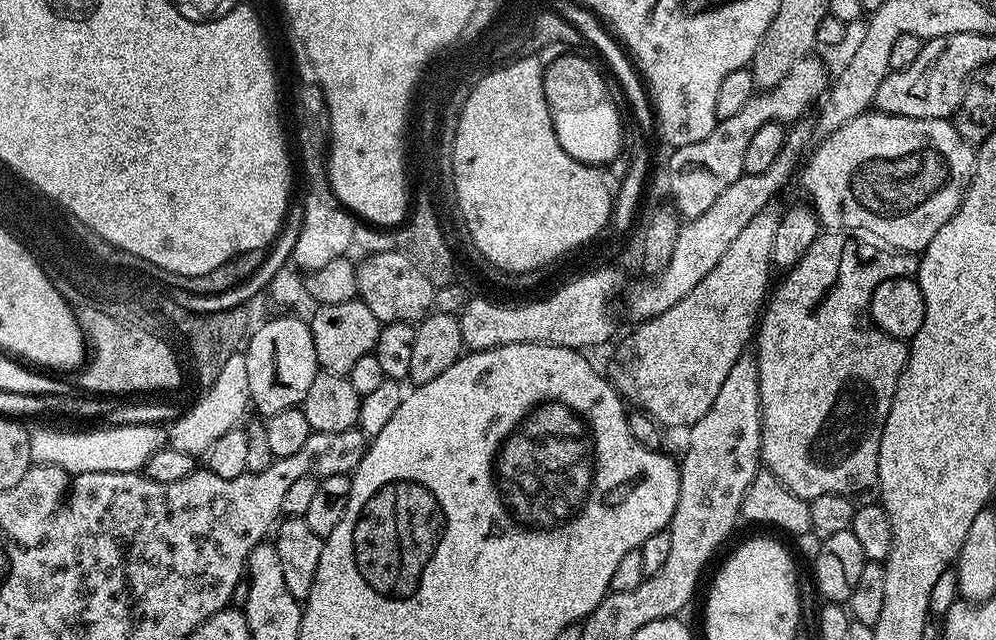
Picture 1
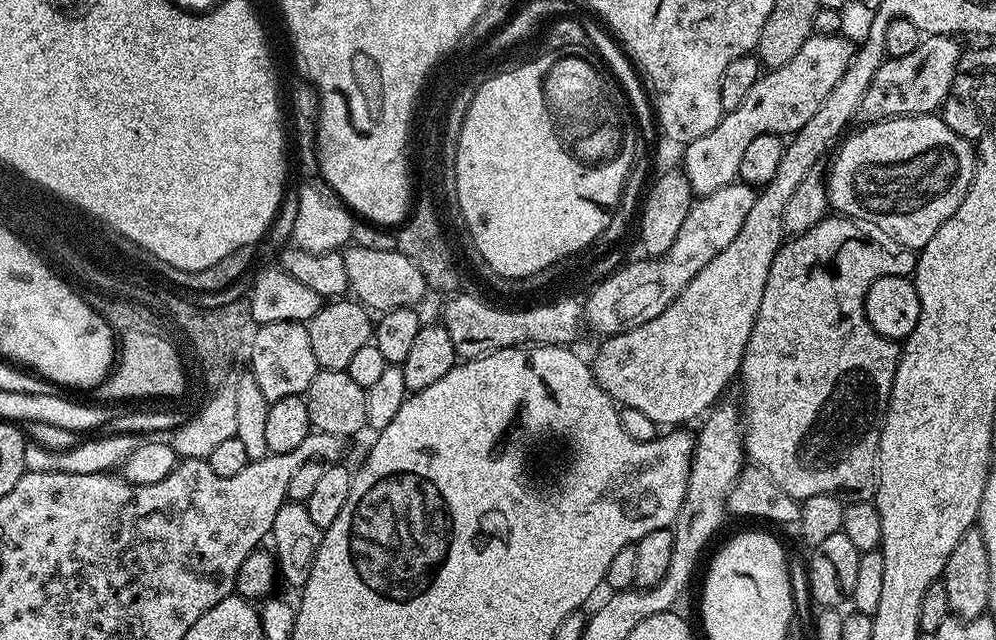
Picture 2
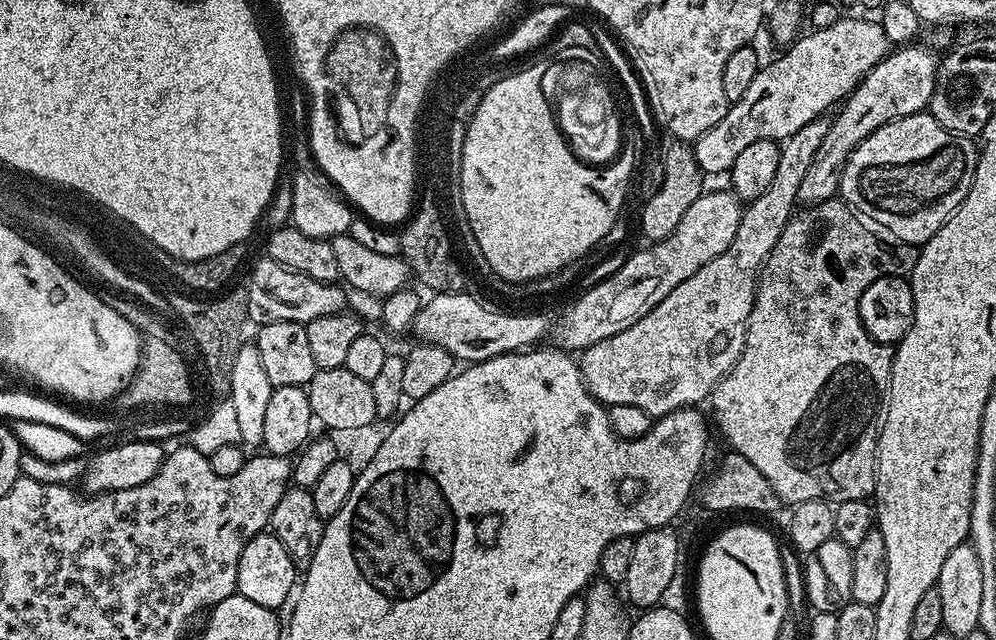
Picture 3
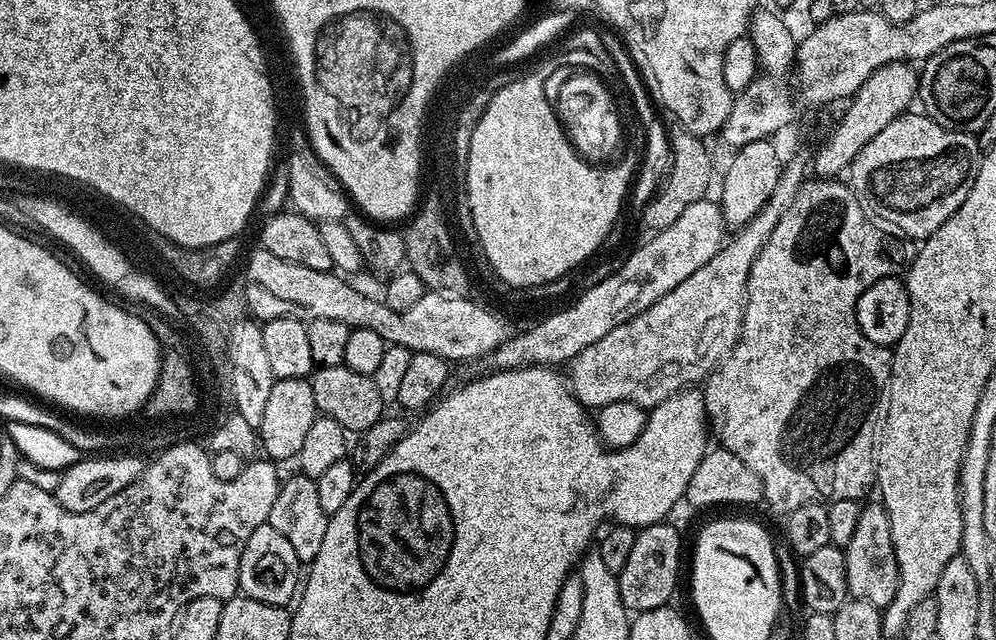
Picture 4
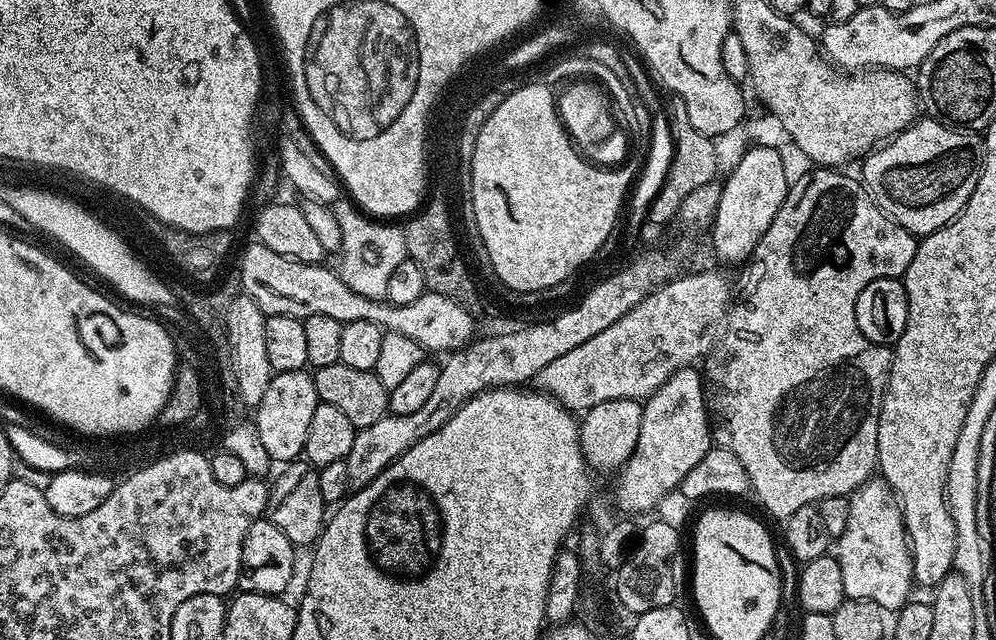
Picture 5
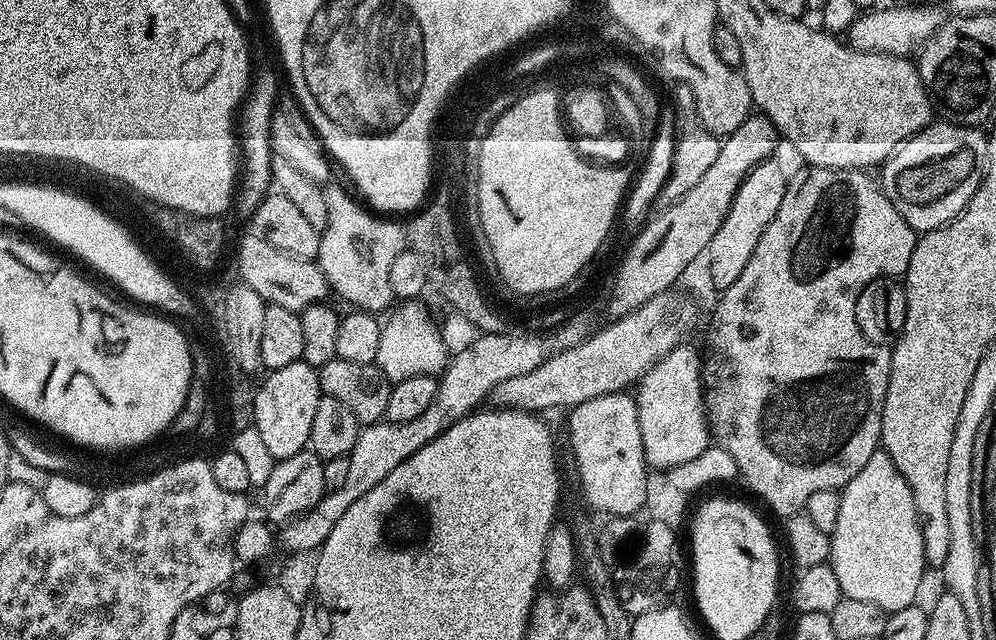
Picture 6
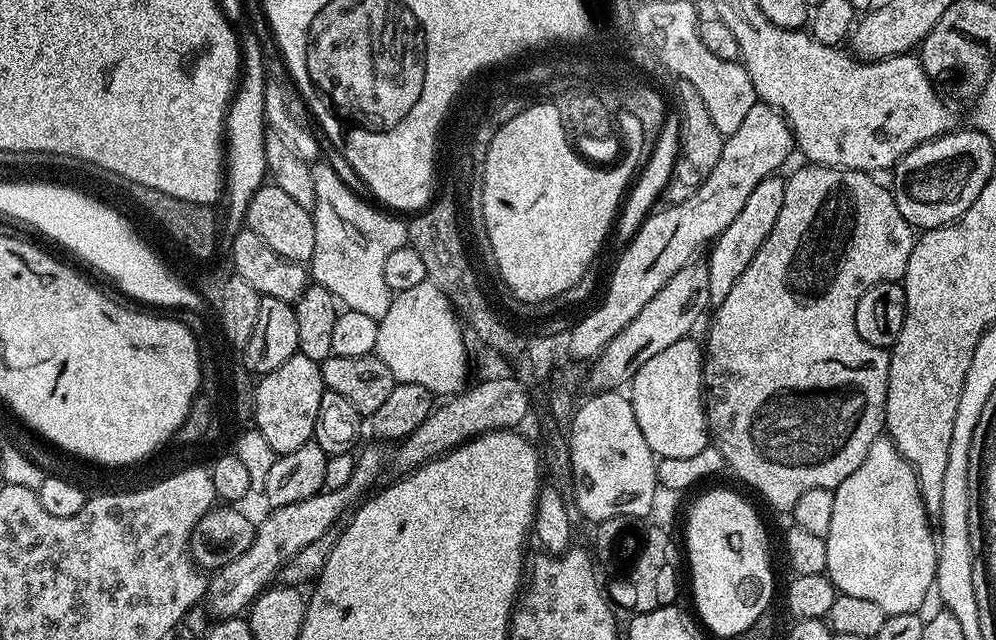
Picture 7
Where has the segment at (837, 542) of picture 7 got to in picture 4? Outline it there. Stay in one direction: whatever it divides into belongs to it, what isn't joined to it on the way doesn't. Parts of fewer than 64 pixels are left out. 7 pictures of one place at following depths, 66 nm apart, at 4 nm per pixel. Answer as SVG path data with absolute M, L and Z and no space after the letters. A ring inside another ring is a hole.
M865 503L858 514L858 526L844 550L846 558L846 582L849 597L874 602L883 610L892 601L898 586L898 562L894 554L894 542L890 538L890 518L883 503Z

